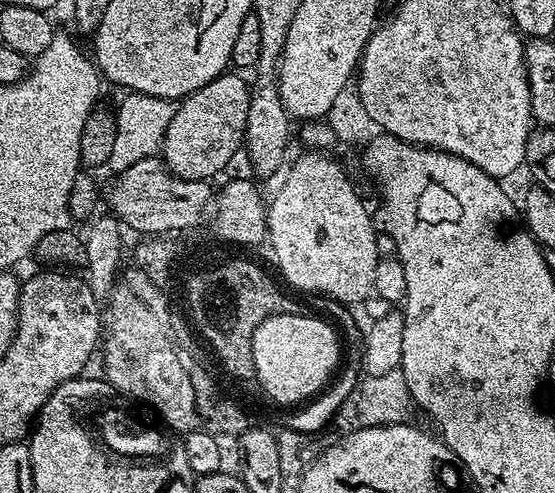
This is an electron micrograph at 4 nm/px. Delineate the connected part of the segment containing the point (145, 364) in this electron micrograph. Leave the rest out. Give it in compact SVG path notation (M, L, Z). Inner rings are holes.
M125 268L118 273L103 314L103 378L121 386L121 390L153 401L162 410L159 418L166 422L168 429L188 432L197 430L197 411L192 410L193 386L189 386L189 374L181 370L181 362L173 354L173 342L169 342L171 302L165 299L164 292L138 268Z

